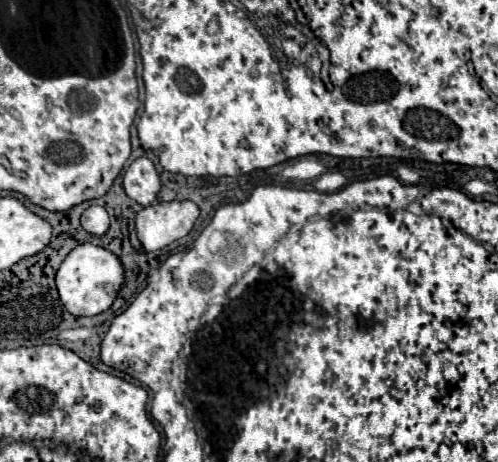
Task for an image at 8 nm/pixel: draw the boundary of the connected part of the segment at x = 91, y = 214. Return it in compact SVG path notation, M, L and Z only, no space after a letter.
M89 206L83 214L81 214L81 226L95 236L103 236L109 228L109 220L107 220L107 212L105 208L97 208L97 206Z

